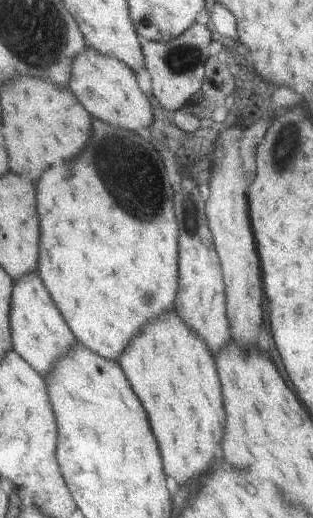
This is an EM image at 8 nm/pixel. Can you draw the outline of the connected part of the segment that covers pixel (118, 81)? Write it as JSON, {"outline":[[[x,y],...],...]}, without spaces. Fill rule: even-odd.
{"outline":[[[87,47],[73,62],[73,71],[69,84],[69,90],[78,97],[81,104],[90,112],[93,118],[107,121],[109,124],[137,132],[143,126],[150,126],[153,120],[151,106],[147,96],[137,88],[133,70],[127,68],[114,56],[105,56],[94,48]]]}

